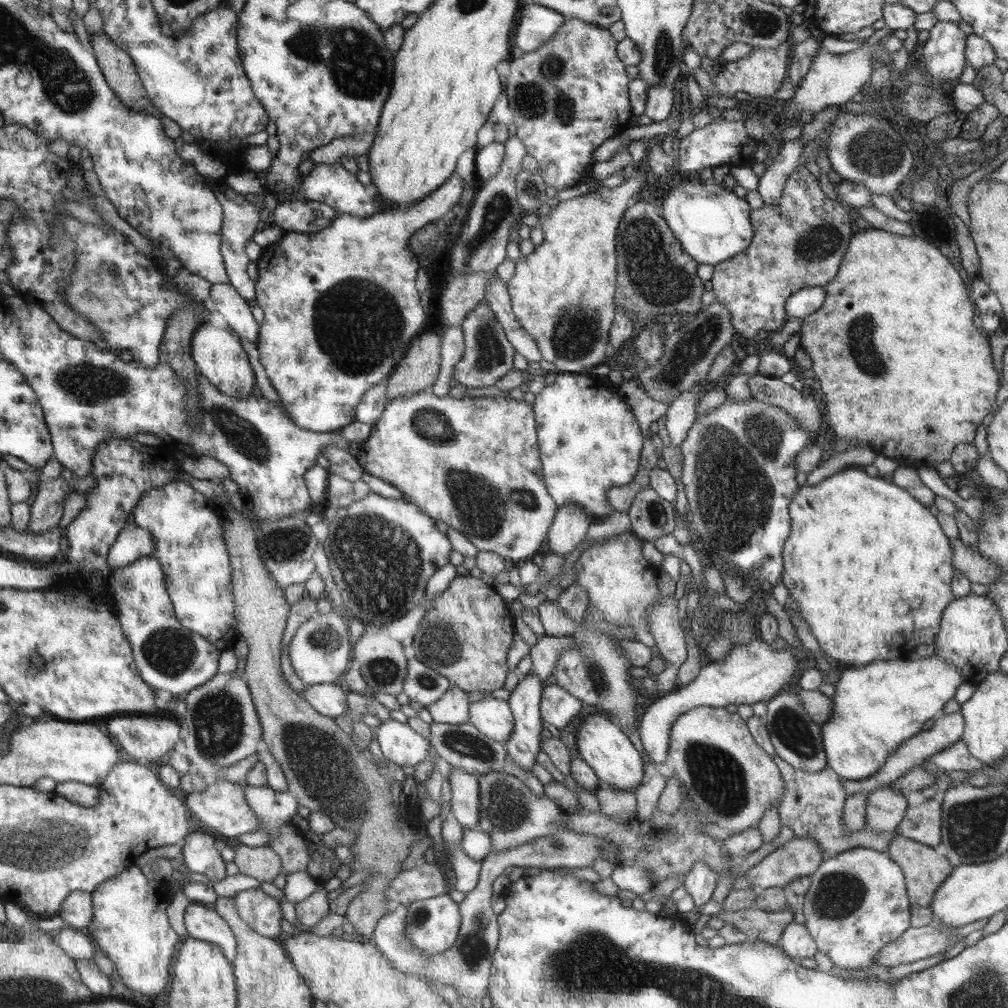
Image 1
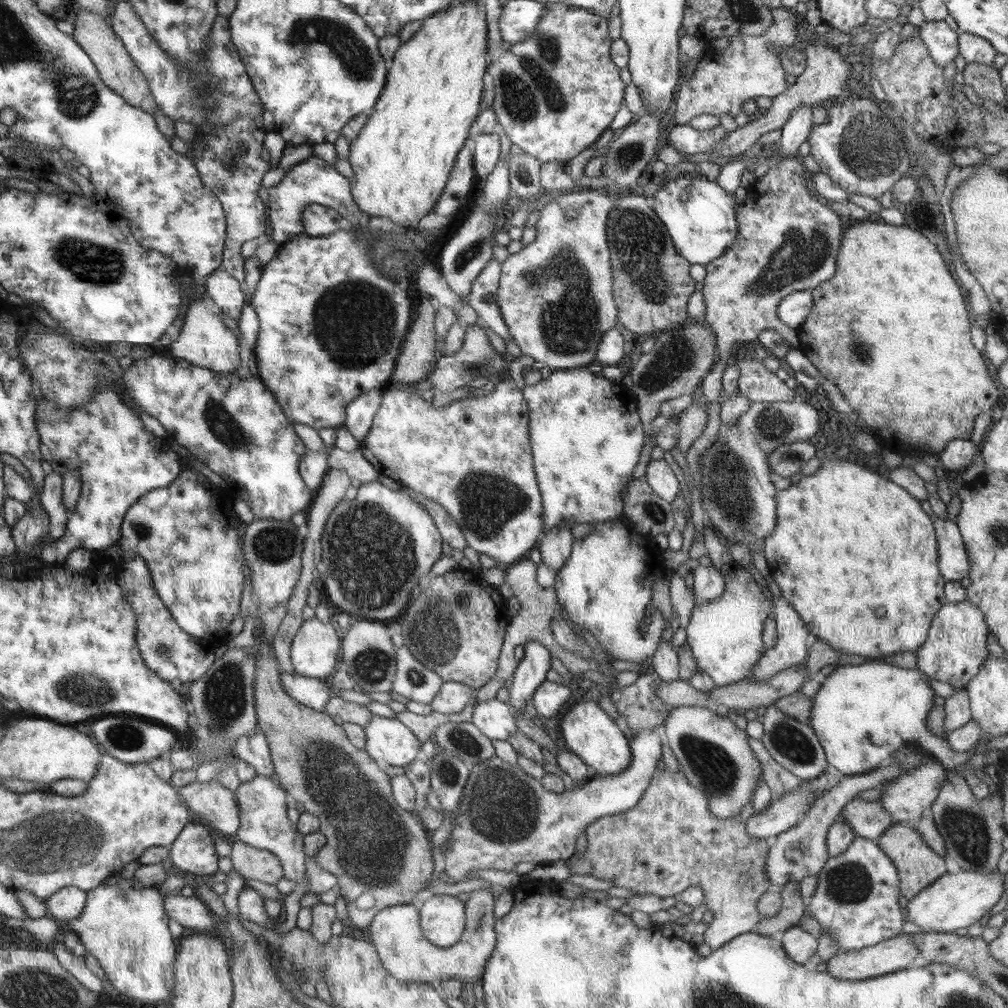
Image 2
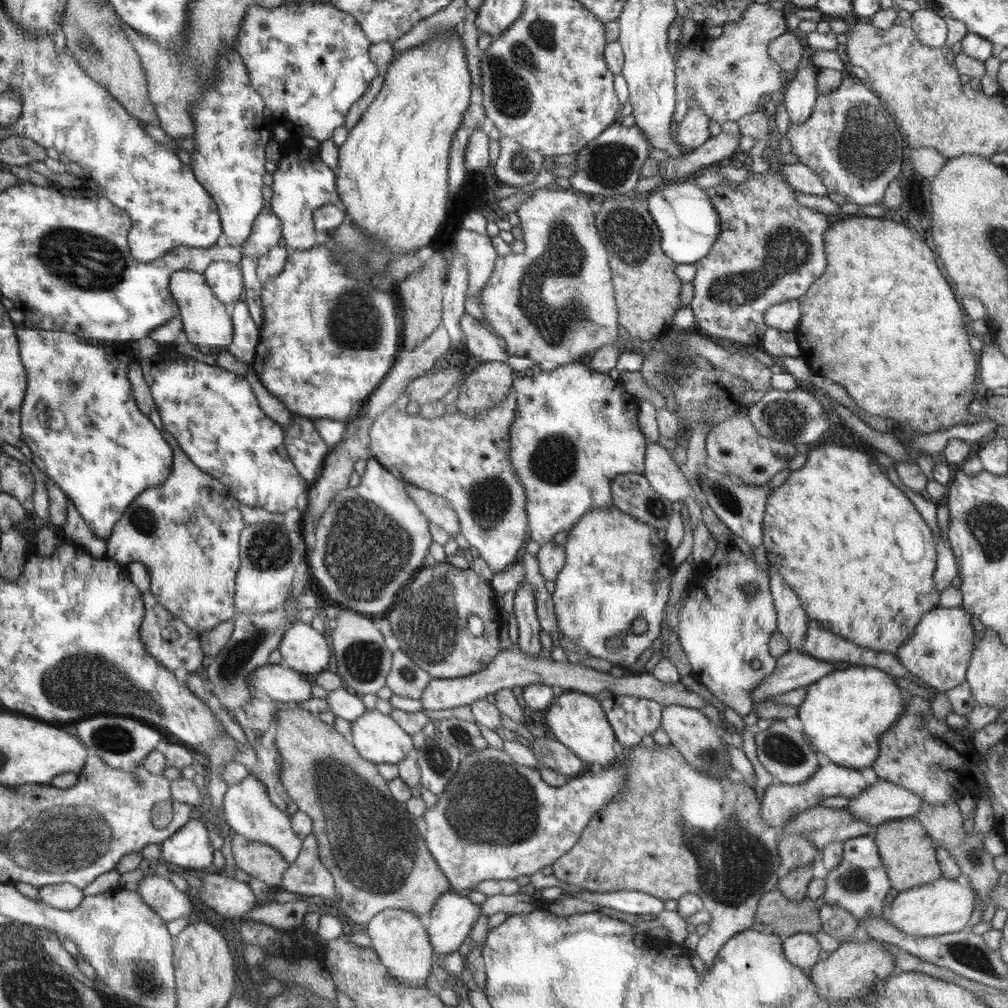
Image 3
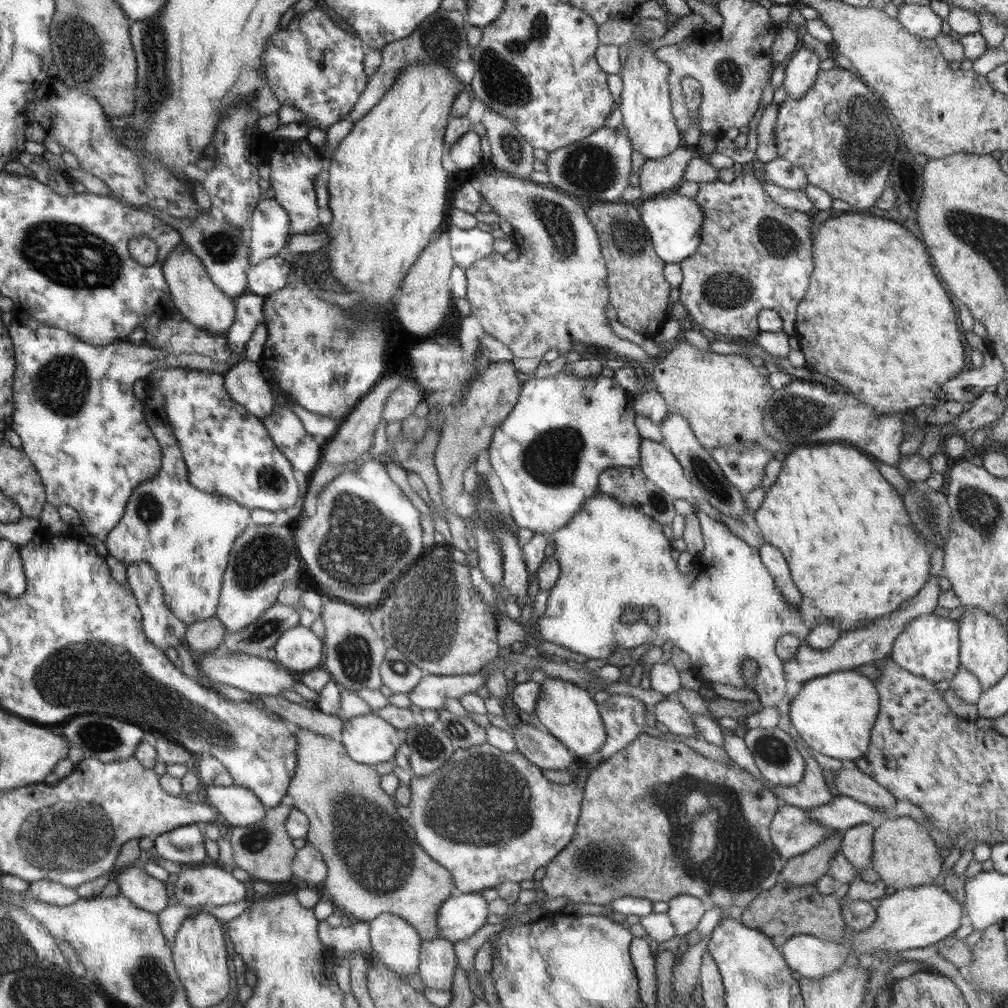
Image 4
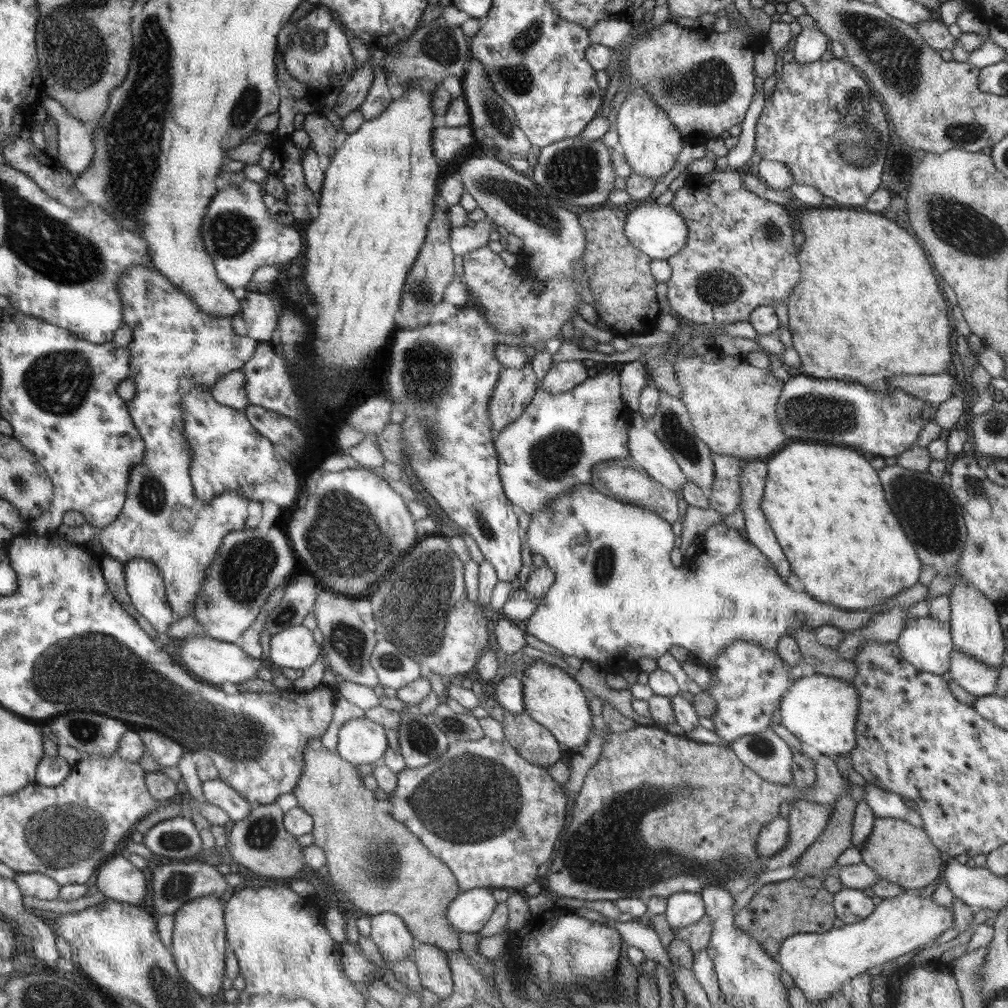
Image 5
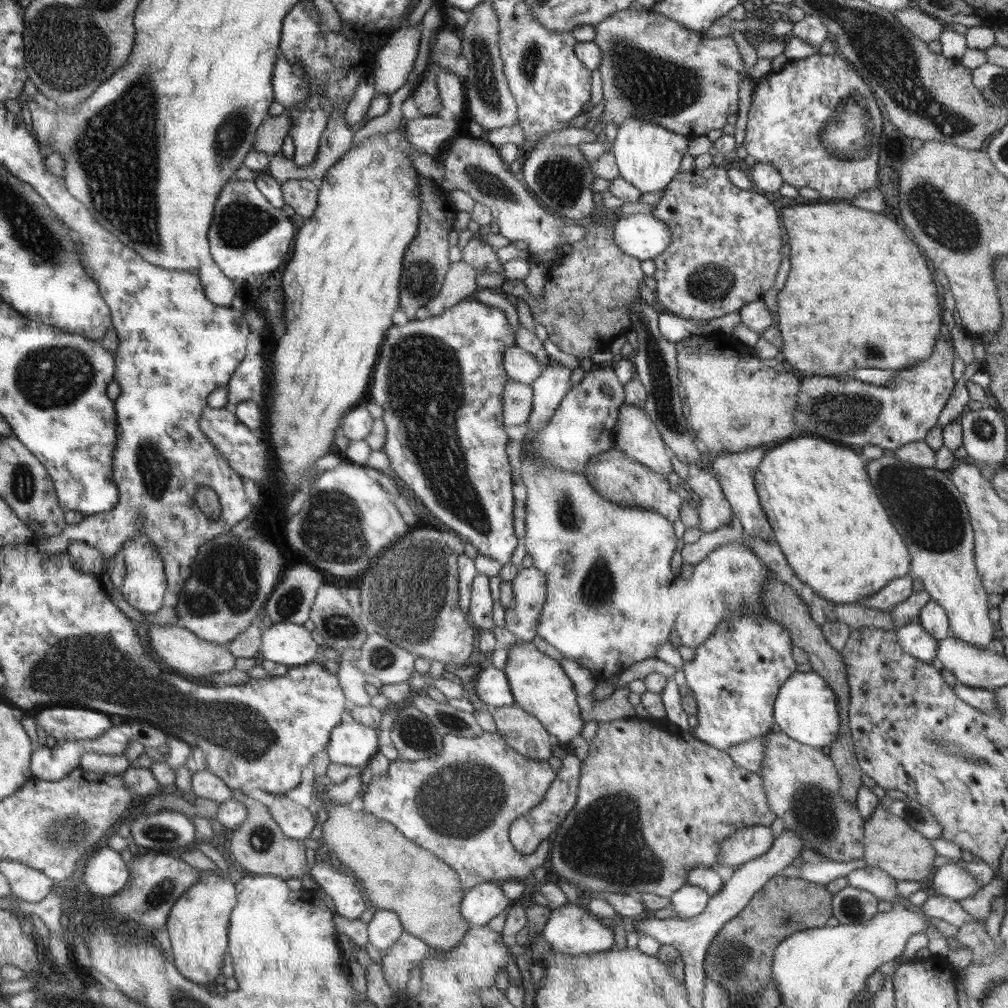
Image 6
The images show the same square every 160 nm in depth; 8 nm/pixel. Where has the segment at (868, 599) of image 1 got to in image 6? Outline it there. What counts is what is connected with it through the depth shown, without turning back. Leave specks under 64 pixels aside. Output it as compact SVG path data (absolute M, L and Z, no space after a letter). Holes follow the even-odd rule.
M804 434L804 438L798 437L788 439L780 444L770 446L762 462L758 465L756 472L754 473L755 489L760 499L762 510L768 517L768 522L771 526L772 540L778 543L781 551L785 554L788 560L788 565L792 568L792 571L796 573L796 576L807 584L812 590L827 601L848 604L856 603L863 596L872 596L875 592L883 589L891 580L898 577L903 577L905 574L910 573L910 566L912 566L912 559L908 549L905 545L905 540L902 535L890 524L890 518L884 510L884 506L880 504L878 496L874 494L874 486L866 474L866 461L854 452L854 450L848 448L842 448L842 444L834 444L832 441L823 439L822 437L815 437L814 435Z

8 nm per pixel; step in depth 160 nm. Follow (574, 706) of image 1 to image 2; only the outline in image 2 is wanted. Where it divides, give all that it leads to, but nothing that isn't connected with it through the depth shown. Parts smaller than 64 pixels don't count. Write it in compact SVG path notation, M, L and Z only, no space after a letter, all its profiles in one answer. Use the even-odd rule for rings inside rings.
M544 681L532 695L532 702L539 717L552 718L570 702L572 693L568 687L555 681Z

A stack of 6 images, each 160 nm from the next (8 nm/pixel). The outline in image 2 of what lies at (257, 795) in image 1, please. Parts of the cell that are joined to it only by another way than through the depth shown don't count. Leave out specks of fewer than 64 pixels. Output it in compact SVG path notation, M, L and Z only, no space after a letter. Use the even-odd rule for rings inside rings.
M257 775L250 782L241 782L235 791L237 801L240 804L240 830L236 838L245 842L254 848L269 850L281 859L282 868L285 871L285 877L297 882L297 889L284 897L284 914L281 918L281 924L275 926L275 931L283 936L284 933L297 926L297 914L301 909L300 899L309 892L309 884L305 878L307 858L304 852L304 835L297 829L295 824L288 818L287 792L281 786L275 786L271 778Z

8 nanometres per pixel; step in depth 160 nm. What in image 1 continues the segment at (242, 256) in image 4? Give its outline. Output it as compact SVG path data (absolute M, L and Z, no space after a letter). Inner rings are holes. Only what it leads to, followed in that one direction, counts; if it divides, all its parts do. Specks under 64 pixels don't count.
M211 284L210 297L208 299L211 308L214 311L218 311L230 327L232 332L236 332L238 336L246 338L252 343L258 342L258 336L261 335L261 325L258 325L256 319L254 319L251 306L252 303L249 302L245 297L242 297L237 289L234 289L230 284Z

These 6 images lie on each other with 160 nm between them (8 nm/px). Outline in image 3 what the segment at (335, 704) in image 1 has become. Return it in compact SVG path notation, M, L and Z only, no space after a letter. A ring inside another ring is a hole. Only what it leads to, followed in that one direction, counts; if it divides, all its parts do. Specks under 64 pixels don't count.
M268 663L256 670L256 674L250 675L249 684L254 690L261 690L278 703L298 704L312 698L310 690L315 684L311 677L294 669Z

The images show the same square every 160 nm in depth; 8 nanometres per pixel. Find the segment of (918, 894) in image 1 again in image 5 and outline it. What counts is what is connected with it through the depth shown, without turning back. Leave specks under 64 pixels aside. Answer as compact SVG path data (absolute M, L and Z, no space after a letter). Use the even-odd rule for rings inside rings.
M875 817L873 823L872 833L868 836L866 844L859 849L863 858L862 862L875 870L879 878L896 882L905 890L920 889L933 884L934 880L940 876L940 870L944 867L947 858L940 849L932 844L923 828L914 827L905 820L891 818Z

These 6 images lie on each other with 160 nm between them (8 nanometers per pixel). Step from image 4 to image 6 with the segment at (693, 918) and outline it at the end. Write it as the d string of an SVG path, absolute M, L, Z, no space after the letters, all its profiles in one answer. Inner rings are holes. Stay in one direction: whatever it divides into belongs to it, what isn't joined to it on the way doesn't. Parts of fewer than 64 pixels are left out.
M688 884L681 886L670 898L672 910L680 919L700 915L706 908L711 896L699 886Z

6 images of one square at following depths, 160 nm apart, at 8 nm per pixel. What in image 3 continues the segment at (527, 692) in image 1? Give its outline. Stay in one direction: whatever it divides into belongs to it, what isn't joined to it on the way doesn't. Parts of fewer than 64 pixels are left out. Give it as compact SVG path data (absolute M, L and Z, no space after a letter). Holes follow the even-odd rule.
M527 581L515 590L514 616L519 628L519 642L517 649L524 654L537 657L540 655L540 623L535 609L535 598Z

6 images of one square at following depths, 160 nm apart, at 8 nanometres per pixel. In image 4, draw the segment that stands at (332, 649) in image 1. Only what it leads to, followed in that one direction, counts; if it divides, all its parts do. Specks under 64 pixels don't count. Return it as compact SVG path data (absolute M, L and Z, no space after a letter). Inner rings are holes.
M303 625L286 631L274 647L277 663L294 673L318 669L322 658L325 658L322 654L325 642Z

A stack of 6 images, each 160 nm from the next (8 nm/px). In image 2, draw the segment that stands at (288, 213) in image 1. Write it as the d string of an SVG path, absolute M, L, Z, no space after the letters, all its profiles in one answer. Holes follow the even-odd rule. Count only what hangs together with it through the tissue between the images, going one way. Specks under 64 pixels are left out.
M310 204L303 211L304 234L308 236L328 236L340 230L343 216L334 209L321 204Z

